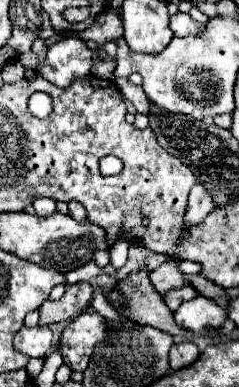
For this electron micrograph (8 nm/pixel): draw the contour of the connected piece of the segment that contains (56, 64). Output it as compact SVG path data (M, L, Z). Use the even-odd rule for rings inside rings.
M65 37L63 41L49 47L47 57L41 67L41 77L55 83L57 87L67 87L75 77L85 77L91 73L91 65L99 59L99 55L107 55L111 59L117 57L117 47L113 43L105 43L101 51L87 49L85 41L77 37Z

